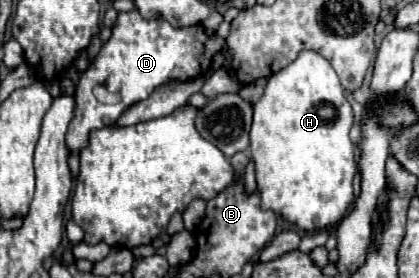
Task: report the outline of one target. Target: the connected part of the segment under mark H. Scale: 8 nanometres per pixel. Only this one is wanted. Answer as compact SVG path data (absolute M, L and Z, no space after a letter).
M299 52L289 66L267 80L265 92L253 110L251 156L255 160L261 208L277 212L301 230L323 230L335 226L345 216L345 210L353 200L353 178L357 168L353 142L349 138L353 108L345 98L345 90L339 84L339 76L333 66L317 52Z

